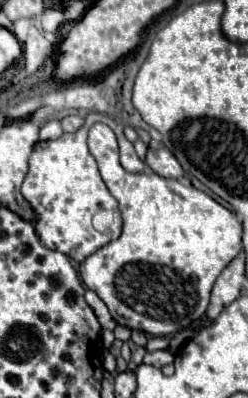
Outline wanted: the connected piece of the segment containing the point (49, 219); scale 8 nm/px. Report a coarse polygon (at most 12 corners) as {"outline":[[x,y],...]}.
{"outline":[[107,114],[29,156],[35,234],[83,262],[122,231],[87,132],[107,124],[125,170],[145,162]]}

